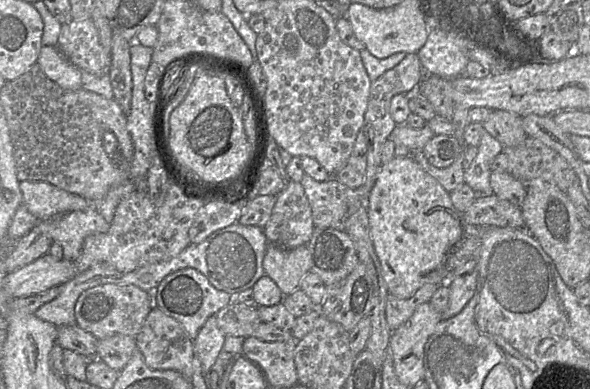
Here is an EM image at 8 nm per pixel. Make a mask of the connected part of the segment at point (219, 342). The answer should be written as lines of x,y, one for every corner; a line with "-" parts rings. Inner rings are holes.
211,316
193,339
194,351
203,373
215,363
223,350
226,334
218,327
215,316

